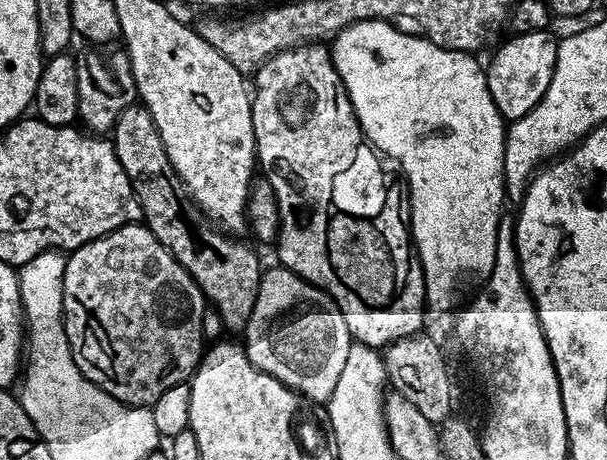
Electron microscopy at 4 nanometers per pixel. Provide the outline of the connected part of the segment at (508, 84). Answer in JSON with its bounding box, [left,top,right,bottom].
[486,30,558,120]

